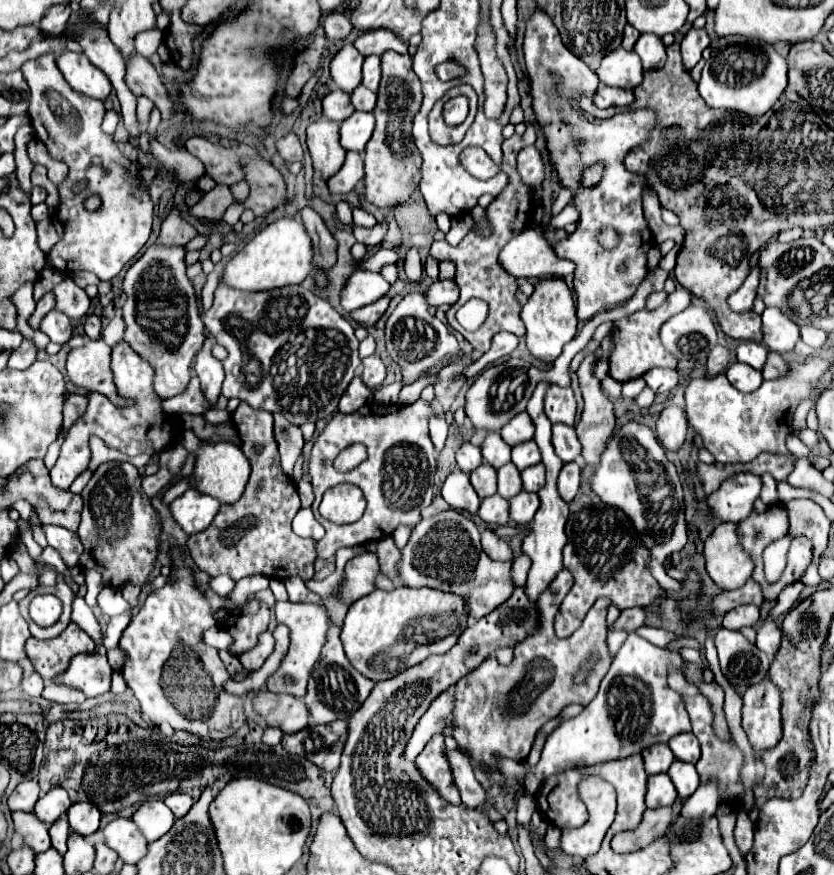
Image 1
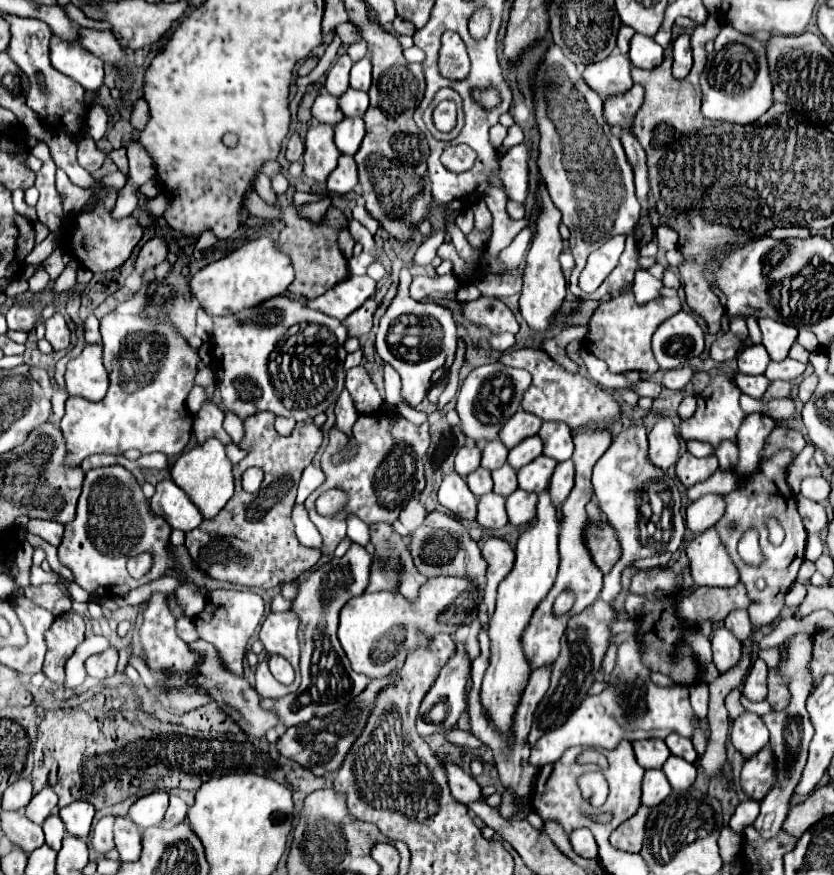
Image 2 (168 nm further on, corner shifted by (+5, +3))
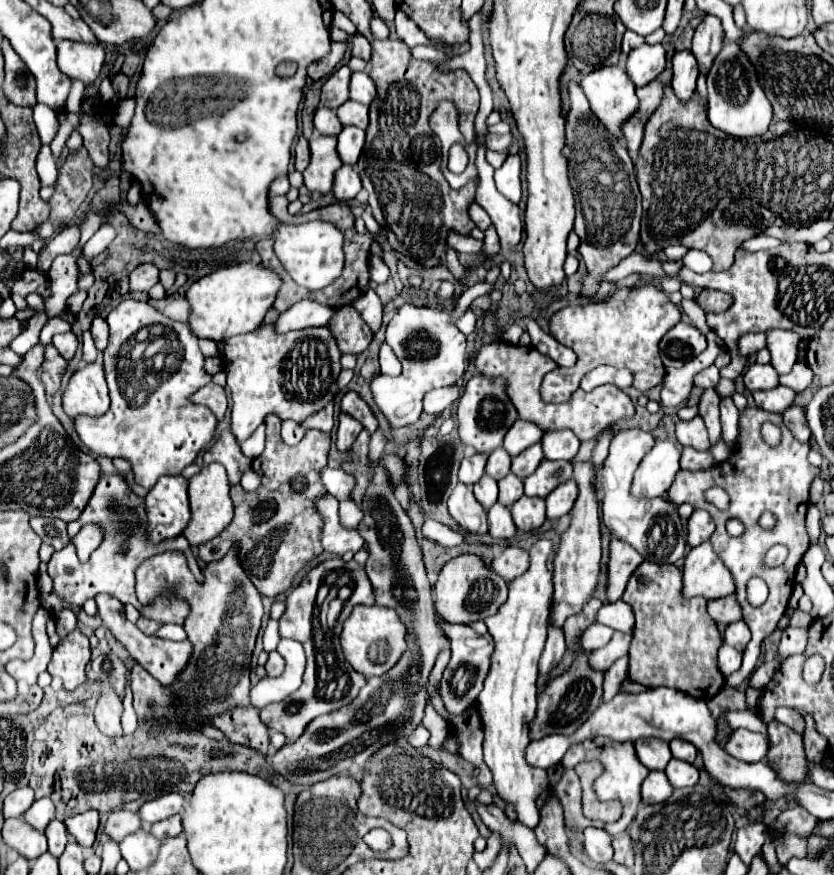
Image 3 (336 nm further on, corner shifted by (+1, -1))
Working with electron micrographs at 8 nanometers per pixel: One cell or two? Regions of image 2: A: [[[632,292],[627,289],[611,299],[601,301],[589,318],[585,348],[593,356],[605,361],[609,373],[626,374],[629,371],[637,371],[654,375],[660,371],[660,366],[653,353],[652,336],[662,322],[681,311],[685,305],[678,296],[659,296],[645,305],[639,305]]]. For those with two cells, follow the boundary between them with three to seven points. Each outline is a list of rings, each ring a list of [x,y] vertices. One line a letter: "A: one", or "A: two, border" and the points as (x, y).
A: one

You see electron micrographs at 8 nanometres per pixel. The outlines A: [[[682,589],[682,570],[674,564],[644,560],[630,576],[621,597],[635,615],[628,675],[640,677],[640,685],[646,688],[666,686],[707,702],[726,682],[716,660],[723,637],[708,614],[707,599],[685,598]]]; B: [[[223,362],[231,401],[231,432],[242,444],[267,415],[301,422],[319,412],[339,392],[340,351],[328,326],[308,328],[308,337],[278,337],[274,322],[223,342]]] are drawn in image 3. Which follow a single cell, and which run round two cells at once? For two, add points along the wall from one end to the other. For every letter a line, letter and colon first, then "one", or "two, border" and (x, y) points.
A: one
B: one

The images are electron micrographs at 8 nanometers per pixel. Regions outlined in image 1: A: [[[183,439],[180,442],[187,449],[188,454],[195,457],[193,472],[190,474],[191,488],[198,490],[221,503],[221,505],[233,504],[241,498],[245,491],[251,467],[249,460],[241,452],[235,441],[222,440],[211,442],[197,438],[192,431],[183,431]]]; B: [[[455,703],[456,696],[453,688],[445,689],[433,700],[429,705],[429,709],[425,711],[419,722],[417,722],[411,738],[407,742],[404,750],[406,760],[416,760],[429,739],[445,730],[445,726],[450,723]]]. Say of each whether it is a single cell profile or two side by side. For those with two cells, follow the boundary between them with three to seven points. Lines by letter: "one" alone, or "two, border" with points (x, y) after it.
A: one
B: one

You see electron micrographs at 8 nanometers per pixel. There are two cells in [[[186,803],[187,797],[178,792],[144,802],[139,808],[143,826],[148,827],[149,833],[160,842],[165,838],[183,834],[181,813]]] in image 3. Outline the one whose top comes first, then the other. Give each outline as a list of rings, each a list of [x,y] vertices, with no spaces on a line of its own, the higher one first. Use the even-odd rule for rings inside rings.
[[[172,792],[157,799],[144,802],[139,809],[140,818],[144,827],[149,827],[164,819],[181,814],[184,805],[187,803],[187,797],[181,793]]]
[[[181,814],[164,819],[164,821],[159,821],[159,823],[154,823],[148,827],[148,830],[160,842],[163,842],[165,838],[177,837],[177,835],[183,834]]]

